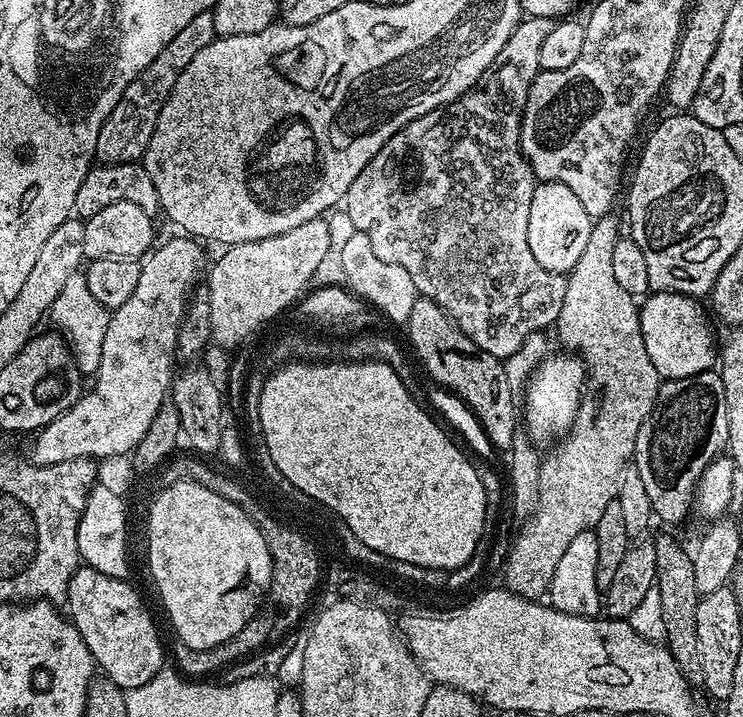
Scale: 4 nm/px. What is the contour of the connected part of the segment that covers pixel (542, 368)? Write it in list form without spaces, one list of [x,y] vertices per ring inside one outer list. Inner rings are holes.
[[[564,354],[568,356],[553,356],[549,355],[545,358],[529,380],[526,391],[523,393],[522,400],[524,400],[524,408],[522,404],[522,416],[528,419],[526,422],[526,429],[529,434],[529,438],[537,446],[552,446],[557,443],[558,438],[563,437],[571,428],[574,418],[578,414],[580,409],[580,402],[582,399],[582,393],[586,388],[586,369],[584,367],[584,361],[580,359],[576,354]]]

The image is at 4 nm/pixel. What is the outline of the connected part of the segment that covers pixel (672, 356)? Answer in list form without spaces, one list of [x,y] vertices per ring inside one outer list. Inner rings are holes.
[[[652,292],[639,305],[640,325],[642,338],[646,342],[646,354],[650,354],[650,362],[654,362],[658,374],[664,380],[690,378],[699,372],[709,371],[717,359],[718,344],[712,341],[712,324],[708,321],[710,316],[706,308],[706,313],[704,313],[704,308],[700,304],[703,303],[694,296],[683,296],[677,292]]]

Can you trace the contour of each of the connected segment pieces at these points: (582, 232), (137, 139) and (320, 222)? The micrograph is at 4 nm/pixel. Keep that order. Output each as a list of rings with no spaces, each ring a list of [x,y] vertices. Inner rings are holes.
[[[549,180],[537,183],[534,198],[530,198],[530,223],[526,229],[526,238],[530,242],[530,250],[542,270],[567,274],[578,266],[578,258],[582,258],[582,250],[590,238],[594,218],[586,214],[574,190],[562,182]]]
[[[211,12],[198,14],[198,18],[186,22],[166,46],[162,46],[162,54],[126,86],[118,106],[110,110],[110,118],[102,122],[102,130],[98,130],[98,146],[96,160],[101,164],[130,164],[144,159],[144,151],[150,146],[150,138],[154,134],[154,126],[158,126],[158,114],[162,114],[162,106],[166,98],[174,90],[174,82],[178,82],[178,74],[190,66],[194,54],[202,50],[202,46],[210,46],[210,42],[217,39],[214,30],[214,18]]]
[[[324,218],[311,220],[281,236],[233,244],[225,247],[221,252],[224,253],[213,264],[211,261],[206,272],[213,331],[211,343],[236,350],[240,348],[238,346],[243,340],[250,339],[263,324],[268,324],[275,316],[282,315],[292,303],[295,305],[309,291],[310,285],[316,279],[316,271],[322,258],[326,258],[332,252],[330,226]]]

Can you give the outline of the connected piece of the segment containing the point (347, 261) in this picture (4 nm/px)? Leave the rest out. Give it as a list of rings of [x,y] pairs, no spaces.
[[[356,231],[346,241],[346,246],[342,246],[338,255],[342,262],[344,284],[377,313],[380,311],[386,319],[393,320],[400,326],[407,325],[410,310],[414,310],[414,302],[418,299],[410,274],[406,274],[406,270],[402,270],[402,266],[394,262],[382,262],[382,258],[374,254],[374,246],[370,246],[370,238],[366,238],[366,234],[361,232]]]

